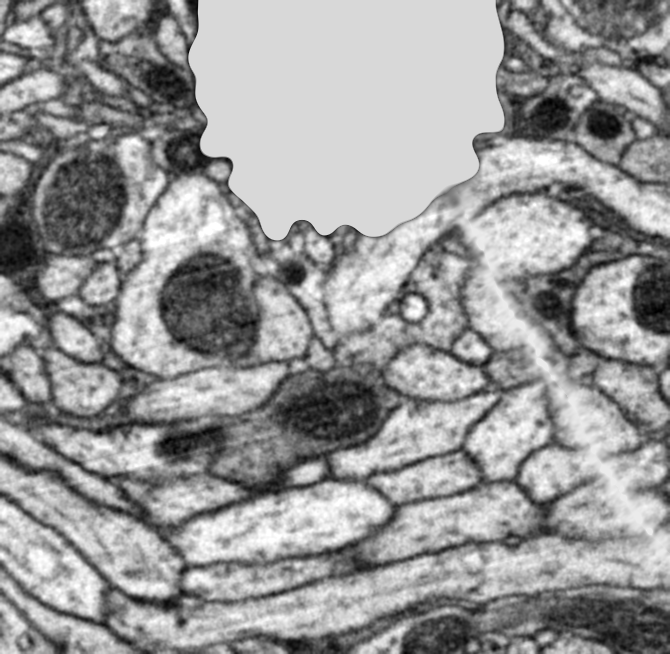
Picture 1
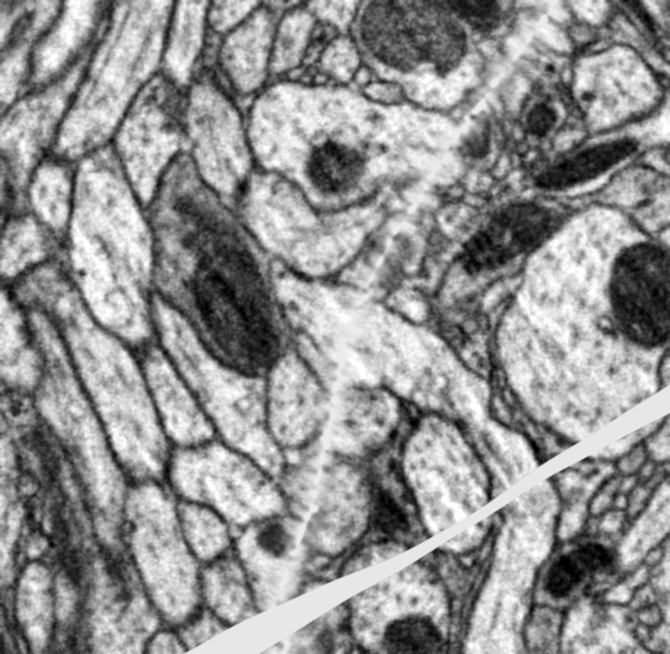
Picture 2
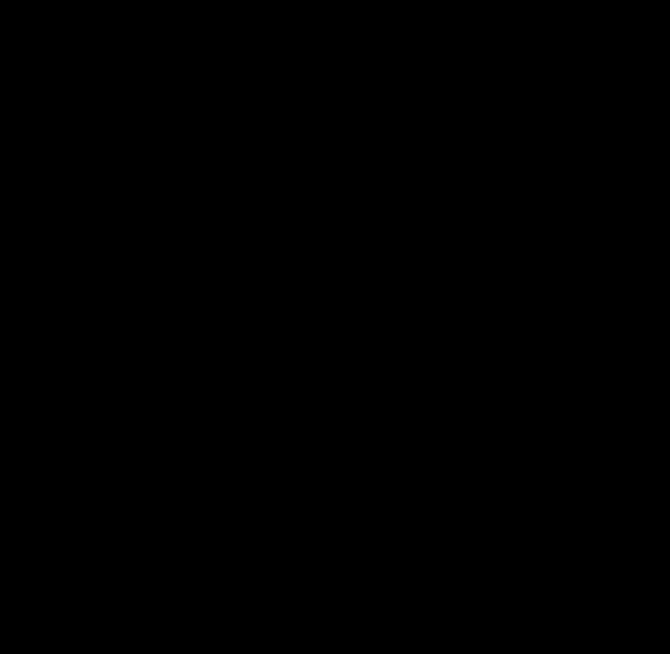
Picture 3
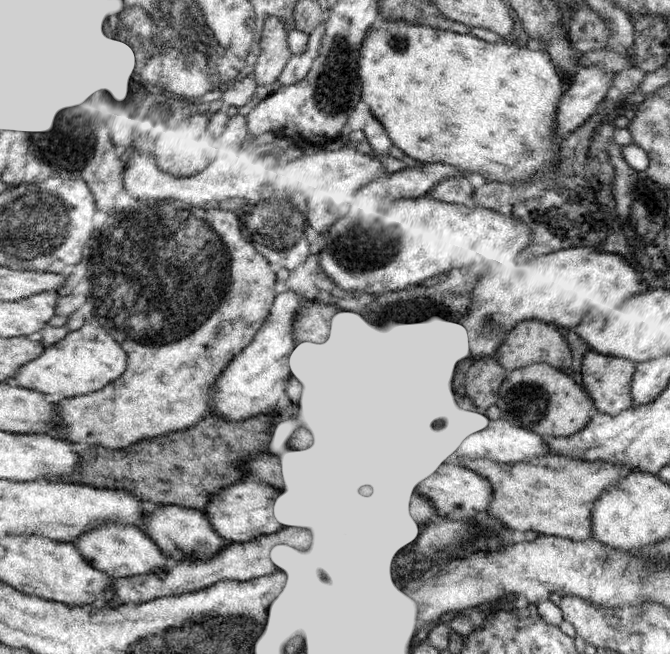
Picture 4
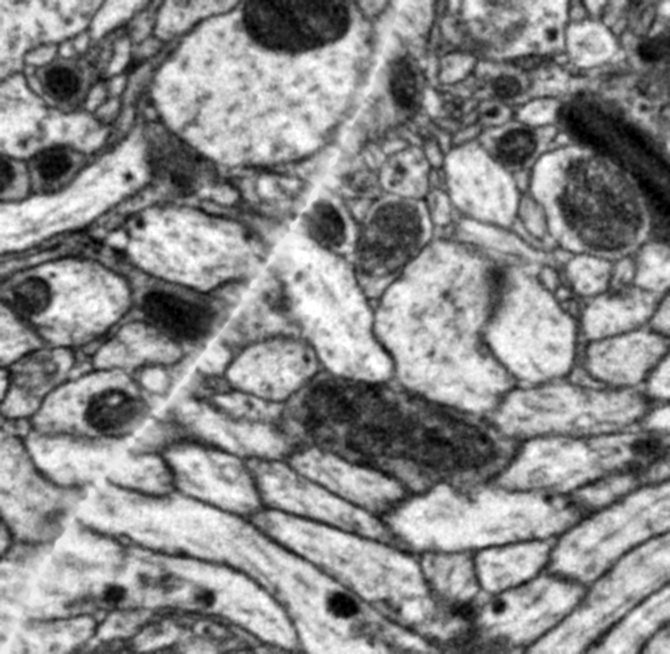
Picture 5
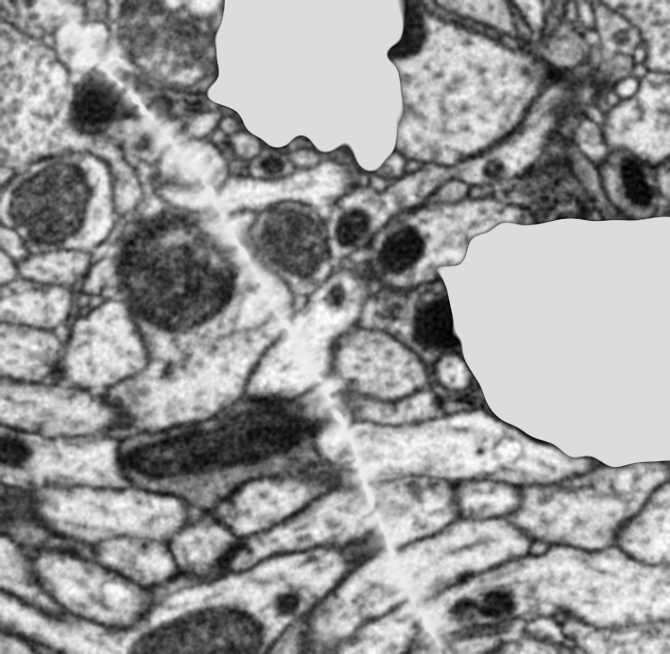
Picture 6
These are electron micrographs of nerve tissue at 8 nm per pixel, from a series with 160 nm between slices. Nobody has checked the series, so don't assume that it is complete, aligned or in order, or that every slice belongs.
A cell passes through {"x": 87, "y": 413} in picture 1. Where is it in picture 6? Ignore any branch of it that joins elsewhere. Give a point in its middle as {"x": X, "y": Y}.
{"x": 19, "y": 353}

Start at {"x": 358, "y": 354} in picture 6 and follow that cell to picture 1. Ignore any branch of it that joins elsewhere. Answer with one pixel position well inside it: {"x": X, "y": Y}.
{"x": 423, "y": 373}

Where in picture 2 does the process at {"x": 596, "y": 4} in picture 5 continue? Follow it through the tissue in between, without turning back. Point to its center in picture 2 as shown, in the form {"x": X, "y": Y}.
{"x": 590, "y": 6}

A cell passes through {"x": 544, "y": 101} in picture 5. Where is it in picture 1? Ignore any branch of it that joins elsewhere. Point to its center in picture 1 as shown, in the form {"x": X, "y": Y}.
{"x": 42, "y": 84}

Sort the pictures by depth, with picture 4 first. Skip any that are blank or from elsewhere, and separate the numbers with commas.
4, 6, 5, 2, 1

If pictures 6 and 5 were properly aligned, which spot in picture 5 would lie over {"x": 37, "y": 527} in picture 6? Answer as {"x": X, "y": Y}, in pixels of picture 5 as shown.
{"x": 629, "y": 520}

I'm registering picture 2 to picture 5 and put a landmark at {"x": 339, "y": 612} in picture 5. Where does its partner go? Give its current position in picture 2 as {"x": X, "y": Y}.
{"x": 32, "y": 350}

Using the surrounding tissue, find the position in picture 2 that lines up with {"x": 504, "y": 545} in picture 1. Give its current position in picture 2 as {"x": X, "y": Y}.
{"x": 129, "y": 509}

